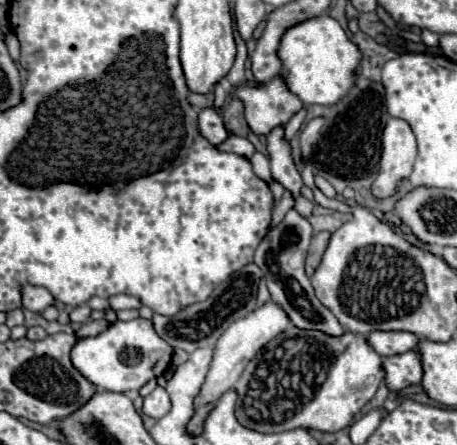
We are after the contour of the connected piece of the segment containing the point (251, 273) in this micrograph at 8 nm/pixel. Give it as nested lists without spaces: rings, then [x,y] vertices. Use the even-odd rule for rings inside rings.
[[[255,263],[245,265],[241,271],[233,273],[225,283],[217,285],[209,299],[201,303],[193,303],[189,307],[183,307],[177,315],[165,317],[165,315],[153,315],[153,325],[159,337],[163,337],[171,347],[183,349],[187,353],[193,353],[201,347],[213,347],[217,339],[223,335],[223,331],[237,319],[249,315],[257,307],[257,285],[261,279],[261,269]]]

